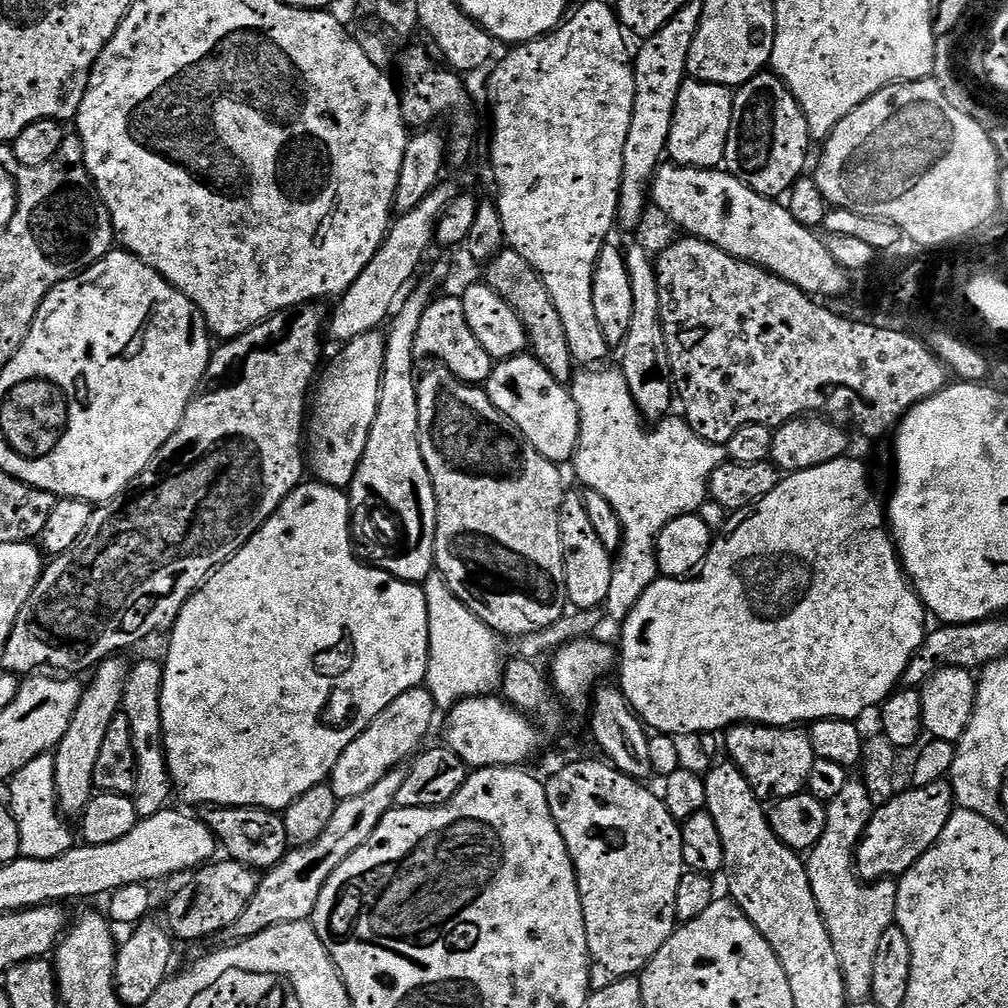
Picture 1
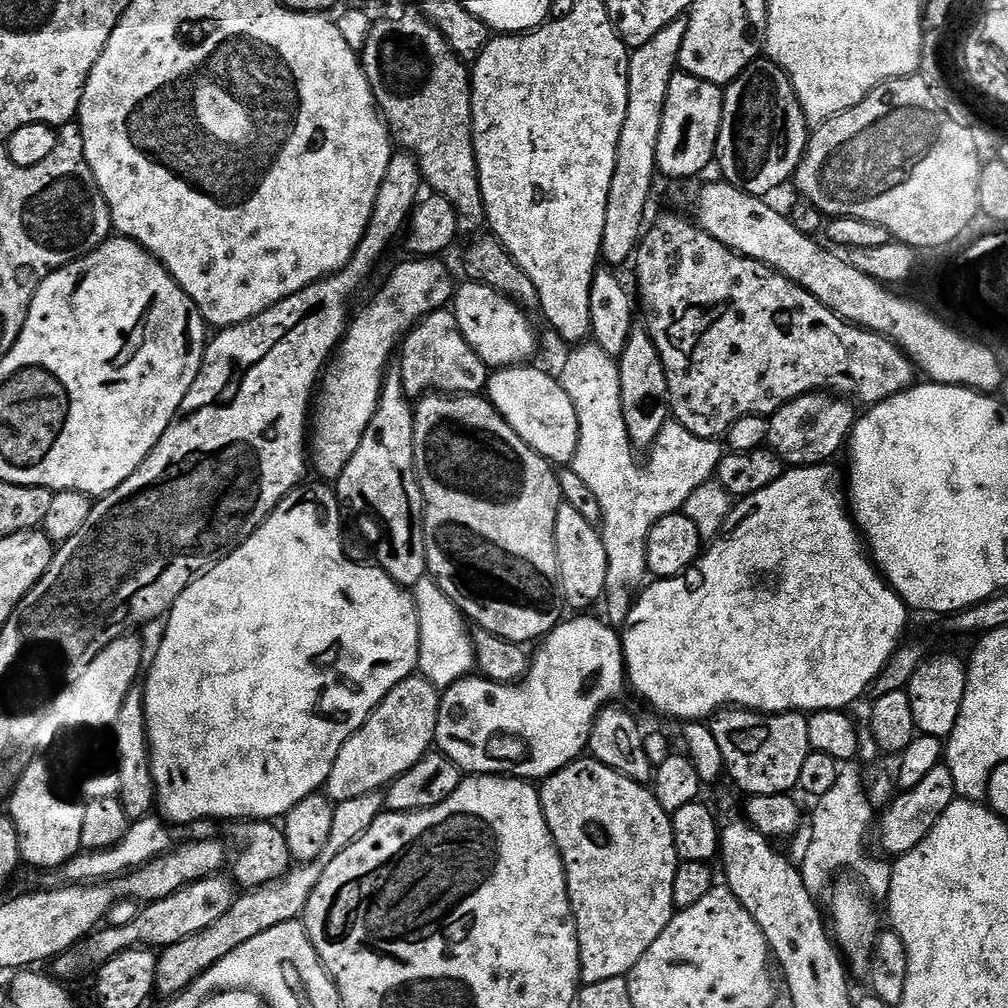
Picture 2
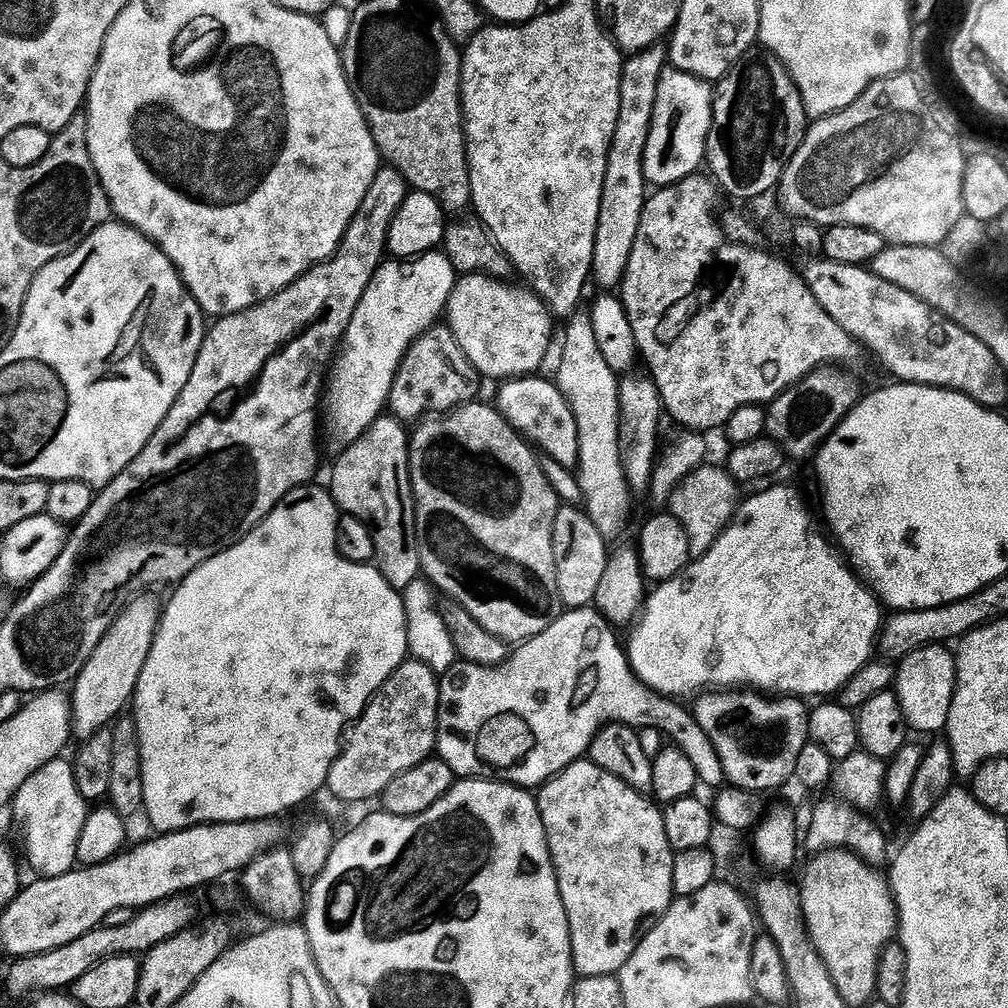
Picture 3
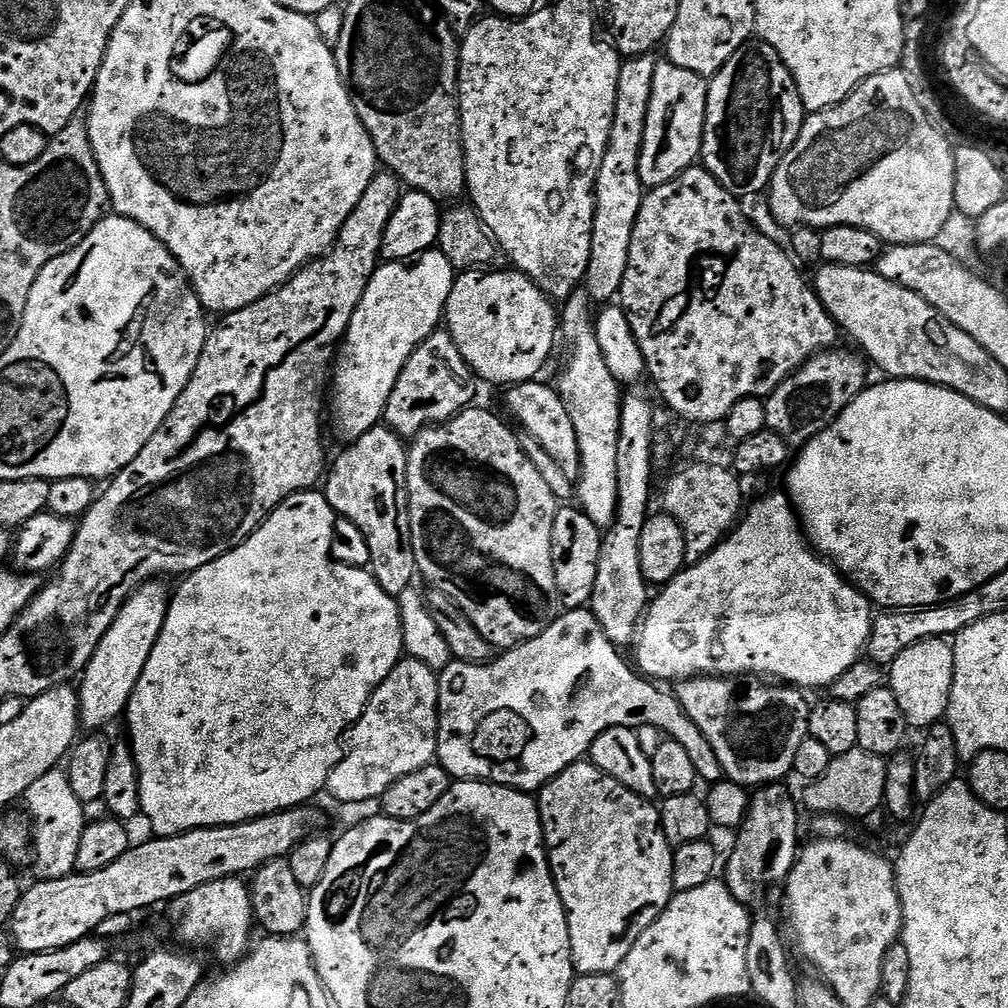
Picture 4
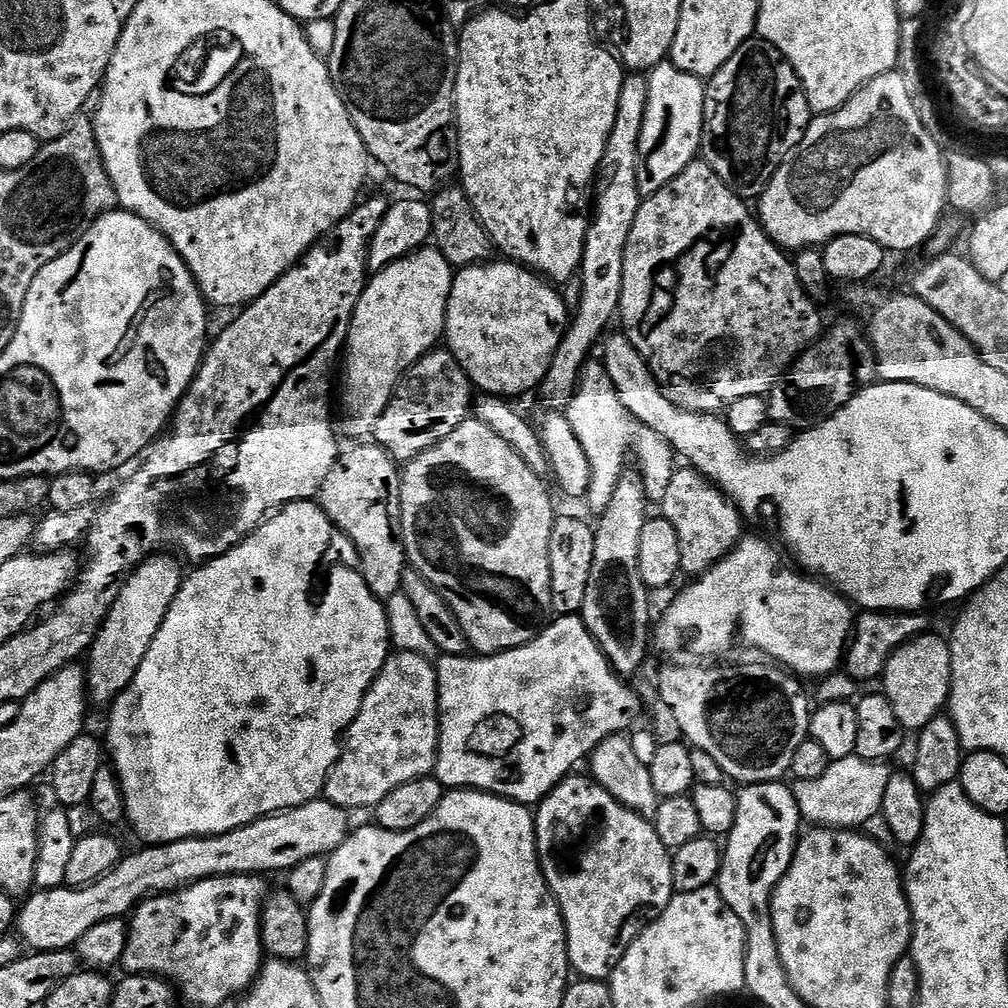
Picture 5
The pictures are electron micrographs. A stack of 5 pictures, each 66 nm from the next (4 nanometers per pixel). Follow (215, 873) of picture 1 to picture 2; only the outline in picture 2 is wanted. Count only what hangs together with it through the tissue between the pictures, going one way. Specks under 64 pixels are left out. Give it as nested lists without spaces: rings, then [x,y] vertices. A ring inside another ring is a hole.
[[[217,874],[208,876],[204,880],[195,880],[166,898],[145,903],[140,913],[134,918],[134,922],[130,922],[127,926],[101,927],[59,957],[54,964],[57,968],[55,971],[72,976],[83,968],[95,969],[101,964],[110,962],[118,954],[127,952],[130,948],[147,946],[152,950],[163,950],[171,944],[182,942],[214,926],[214,922],[218,922],[218,918],[222,918],[234,906],[238,897],[233,881],[228,878],[223,880],[222,877],[223,875]]]

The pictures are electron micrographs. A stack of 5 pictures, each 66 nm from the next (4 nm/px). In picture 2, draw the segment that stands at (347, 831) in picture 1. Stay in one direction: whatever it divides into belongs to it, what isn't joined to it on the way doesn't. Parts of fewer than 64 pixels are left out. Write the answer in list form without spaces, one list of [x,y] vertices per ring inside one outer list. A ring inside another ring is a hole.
[[[383,791],[362,794],[362,798],[339,801],[334,807],[334,826],[324,847],[323,858],[293,867],[287,876],[272,884],[264,884],[261,888],[245,891],[237,897],[229,912],[222,918],[218,918],[218,922],[214,922],[214,926],[186,938],[182,942],[171,944],[170,947],[159,953],[158,968],[162,973],[162,983],[158,988],[159,995],[171,998],[176,993],[183,992],[202,973],[213,968],[222,958],[226,958],[226,954],[230,954],[234,950],[238,950],[238,946],[250,942],[250,938],[258,938],[258,934],[262,934],[274,926],[290,924],[297,918],[303,917],[308,899],[314,888],[318,886],[328,861],[334,859],[338,854],[342,854],[355,840],[360,839],[364,831],[375,822],[385,808],[386,796]]]

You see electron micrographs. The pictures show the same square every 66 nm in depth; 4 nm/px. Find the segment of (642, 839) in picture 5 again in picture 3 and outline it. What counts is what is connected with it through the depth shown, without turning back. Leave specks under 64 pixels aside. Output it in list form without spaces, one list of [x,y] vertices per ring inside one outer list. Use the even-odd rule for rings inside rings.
[[[581,758],[575,760],[568,768],[561,770],[557,776],[552,777],[547,784],[543,785],[538,792],[538,803],[540,806],[540,817],[546,830],[548,845],[552,851],[552,861],[556,867],[556,877],[562,890],[562,902],[566,906],[566,914],[570,918],[570,934],[572,935],[572,957],[576,967],[577,977],[586,976],[616,976],[621,968],[626,966],[626,962],[636,953],[636,945],[642,939],[642,929],[647,920],[655,921],[664,915],[674,904],[674,862],[677,853],[673,852],[670,846],[670,838],[666,834],[666,822],[661,805],[655,799],[647,796],[639,788],[631,788],[622,778],[602,770],[598,765],[593,764],[591,759]]]

